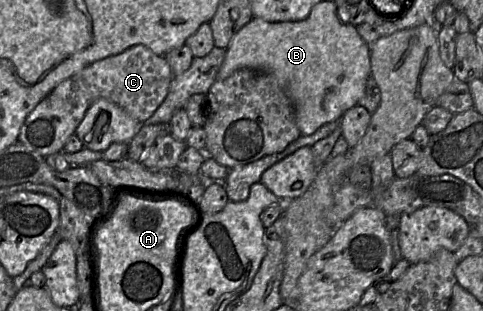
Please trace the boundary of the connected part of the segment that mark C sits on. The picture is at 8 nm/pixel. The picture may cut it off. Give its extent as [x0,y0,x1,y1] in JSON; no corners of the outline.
[18,45,173,157]

